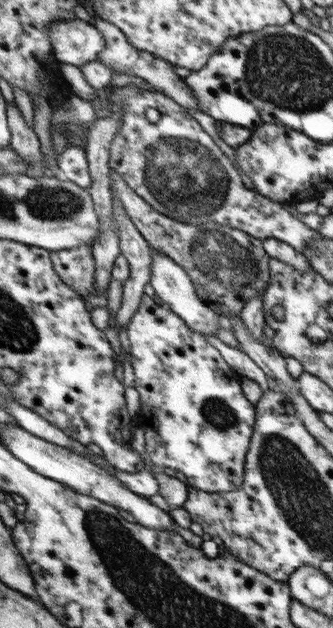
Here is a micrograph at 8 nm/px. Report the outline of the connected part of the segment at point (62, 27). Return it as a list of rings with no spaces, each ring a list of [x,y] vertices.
[[[58,20],[50,27],[50,38],[57,60],[64,64],[71,64],[81,69],[85,64],[99,60],[99,52],[106,46],[106,38],[102,32],[92,24],[83,20]]]

